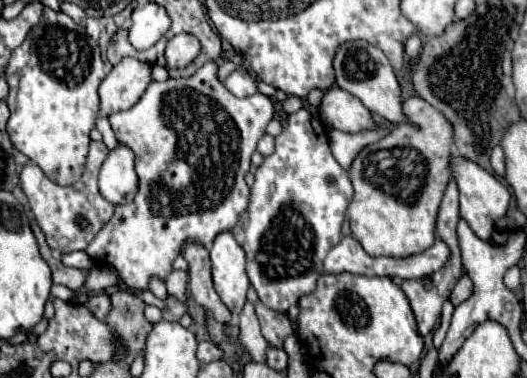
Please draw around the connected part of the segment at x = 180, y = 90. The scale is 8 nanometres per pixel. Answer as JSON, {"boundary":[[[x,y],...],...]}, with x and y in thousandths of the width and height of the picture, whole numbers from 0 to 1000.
{"boundary":[[[387,167],[361,204],[319,209],[311,220],[288,214],[254,283],[209,310],[209,331],[224,378],[239,384],[258,410],[262,511],[250,537],[220,542],[213,579],[171,638],[163,669],[186,696],[213,701],[228,738],[247,759],[277,765],[281,733],[300,728],[304,738],[315,738],[315,728],[326,717],[330,680],[342,675],[342,659],[353,638],[376,638],[398,653],[410,622],[440,611],[452,590],[452,574],[471,548],[474,500],[463,484],[463,463],[471,458],[478,399],[486,394],[490,362],[501,357],[516,310],[520,278],[512,257],[497,246],[459,262],[444,257],[414,214],[410,167]]]}

